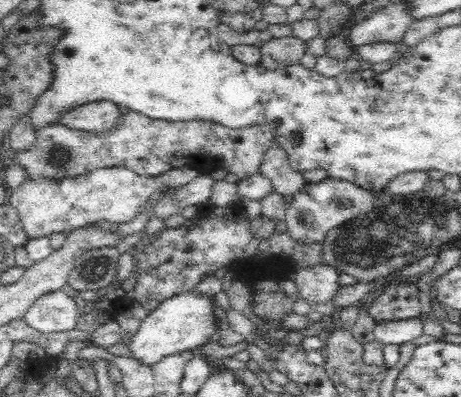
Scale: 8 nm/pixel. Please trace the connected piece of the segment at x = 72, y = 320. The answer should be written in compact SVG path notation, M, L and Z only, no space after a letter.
M59 290L39 296L27 310L23 321L39 333L59 333L73 329L79 314L75 301Z

